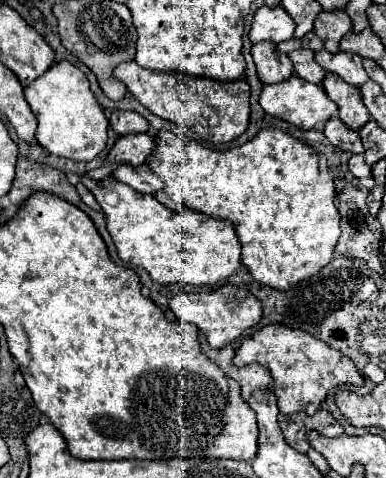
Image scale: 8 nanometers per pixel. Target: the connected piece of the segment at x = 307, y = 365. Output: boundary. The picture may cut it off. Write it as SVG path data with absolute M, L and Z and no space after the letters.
M265 325L241 341L233 365L245 367L251 363L259 363L271 371L273 393L277 395L281 413L305 411L307 415L313 415L325 401L329 389L343 383L363 385L361 373L347 355L341 355L337 349L301 329L289 329L285 325Z

